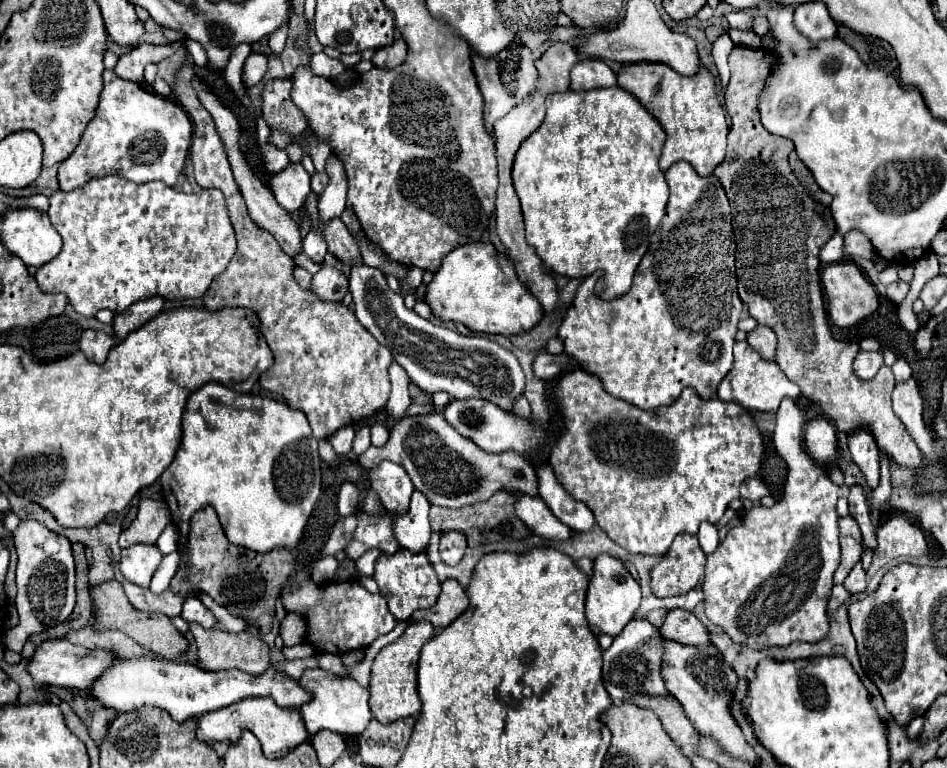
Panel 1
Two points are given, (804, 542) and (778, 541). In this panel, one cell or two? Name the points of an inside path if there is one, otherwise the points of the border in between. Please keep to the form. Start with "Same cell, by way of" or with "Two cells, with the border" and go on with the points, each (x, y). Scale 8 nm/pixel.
Same cell, by way of (781, 546)

